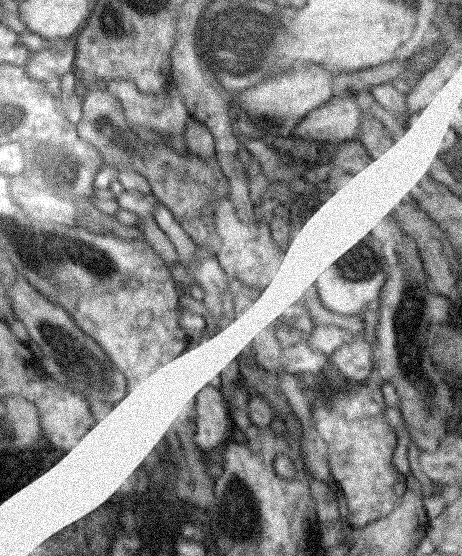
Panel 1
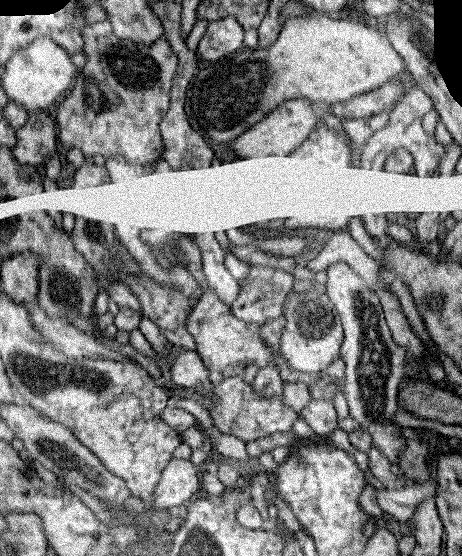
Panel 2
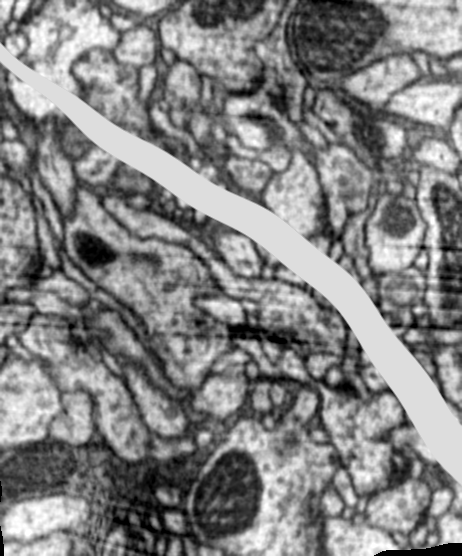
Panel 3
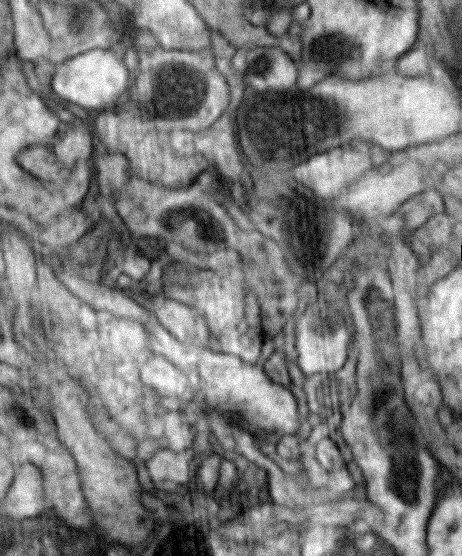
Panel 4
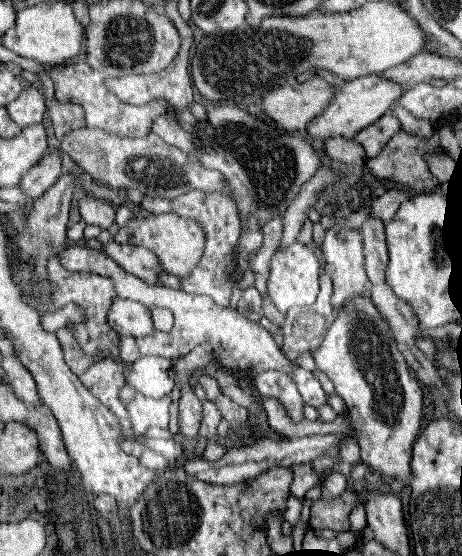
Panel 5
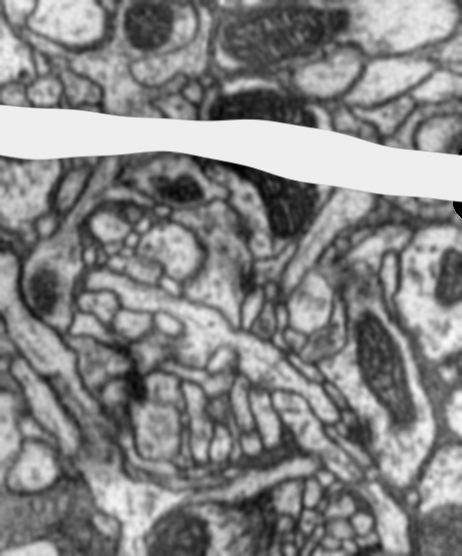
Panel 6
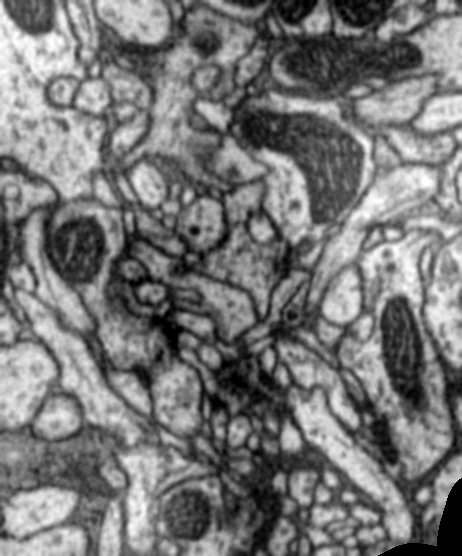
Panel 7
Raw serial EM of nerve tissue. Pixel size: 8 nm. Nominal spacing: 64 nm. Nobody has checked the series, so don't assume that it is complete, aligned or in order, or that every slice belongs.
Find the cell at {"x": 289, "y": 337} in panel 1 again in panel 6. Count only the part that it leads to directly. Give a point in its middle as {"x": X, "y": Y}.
{"x": 265, "y": 328}

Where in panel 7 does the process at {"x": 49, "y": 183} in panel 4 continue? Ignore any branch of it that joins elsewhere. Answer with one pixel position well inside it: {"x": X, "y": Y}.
{"x": 63, "y": 91}

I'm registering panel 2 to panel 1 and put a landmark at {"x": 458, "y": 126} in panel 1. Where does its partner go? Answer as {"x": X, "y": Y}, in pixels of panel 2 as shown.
{"x": 413, "y": 148}

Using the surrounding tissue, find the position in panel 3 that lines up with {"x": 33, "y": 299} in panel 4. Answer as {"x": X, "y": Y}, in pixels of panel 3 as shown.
{"x": 80, "y": 229}

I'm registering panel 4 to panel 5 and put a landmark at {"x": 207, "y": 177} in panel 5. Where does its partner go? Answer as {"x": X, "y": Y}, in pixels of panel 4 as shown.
{"x": 245, "y": 236}

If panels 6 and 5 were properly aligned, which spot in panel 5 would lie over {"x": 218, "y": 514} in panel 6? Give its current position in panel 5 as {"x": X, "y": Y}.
{"x": 207, "y": 496}

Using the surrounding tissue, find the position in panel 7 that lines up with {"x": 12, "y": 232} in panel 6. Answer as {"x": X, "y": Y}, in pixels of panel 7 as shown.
{"x": 56, "y": 176}

